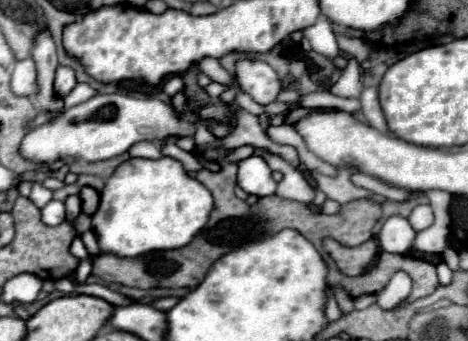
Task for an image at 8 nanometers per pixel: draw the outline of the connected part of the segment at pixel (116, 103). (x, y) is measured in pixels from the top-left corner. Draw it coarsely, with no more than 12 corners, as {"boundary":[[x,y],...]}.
{"boundary":[[94,95],[30,129],[34,163],[104,161],[192,135],[160,99]]}

